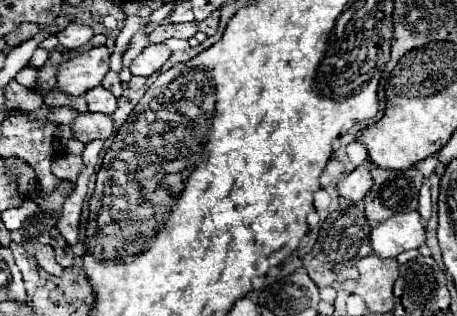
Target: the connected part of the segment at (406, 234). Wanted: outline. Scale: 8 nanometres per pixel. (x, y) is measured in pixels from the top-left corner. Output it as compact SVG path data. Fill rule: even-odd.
M418 212L394 214L376 224L370 232L370 244L378 258L396 258L400 252L420 248L426 242L426 228Z

